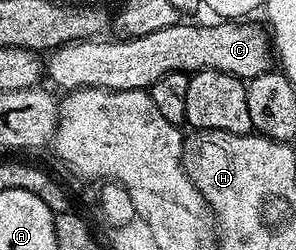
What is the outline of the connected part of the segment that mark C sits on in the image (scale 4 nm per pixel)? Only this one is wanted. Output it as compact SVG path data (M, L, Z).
M180 21L173 24L169 29L157 29L157 33L145 33L136 39L122 38L117 43L99 43L103 41L76 41L74 43L66 43L63 47L56 47L46 56L45 59L45 75L49 80L52 79L57 86L63 87L64 92L78 91L81 87L100 87L101 89L109 89L110 91L147 91L154 83L161 81L161 77L165 77L169 73L177 73L178 71L186 71L194 73L197 71L220 71L221 73L229 73L235 75L238 79L250 81L256 79L264 71L272 70L273 67L273 40L266 26L251 23L255 21L215 21L212 27L198 27L195 23L186 23Z

